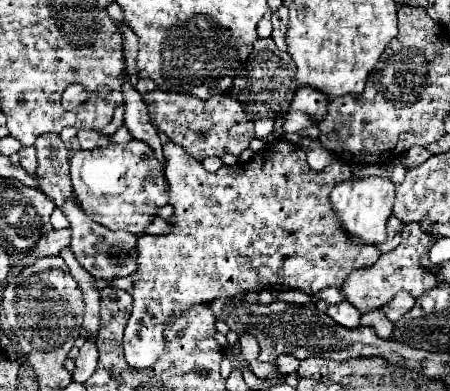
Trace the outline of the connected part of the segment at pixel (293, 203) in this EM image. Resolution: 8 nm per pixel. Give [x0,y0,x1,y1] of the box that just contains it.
[94,140,380,368]

